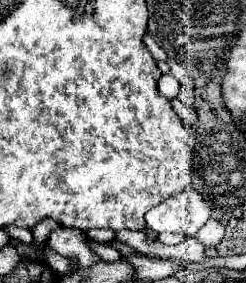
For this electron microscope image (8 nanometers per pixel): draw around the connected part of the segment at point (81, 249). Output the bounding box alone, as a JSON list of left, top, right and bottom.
[47,227,99,267]

